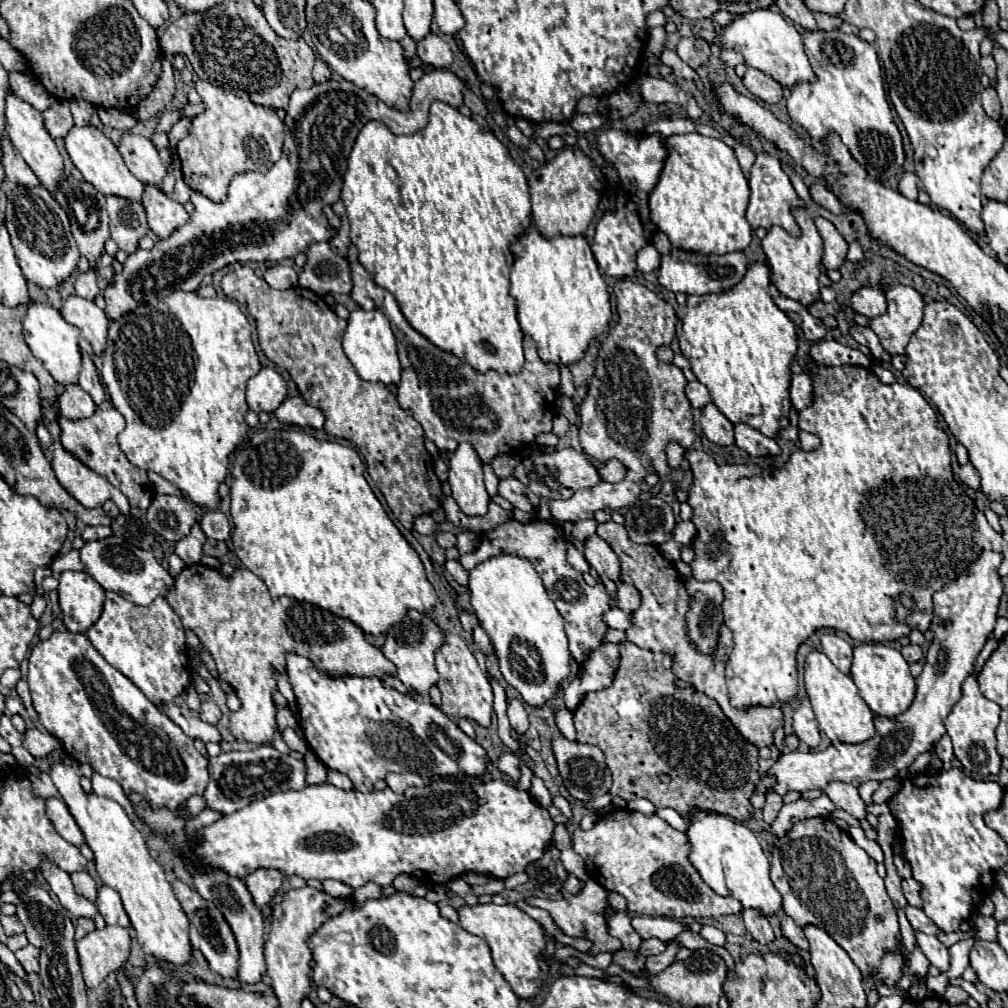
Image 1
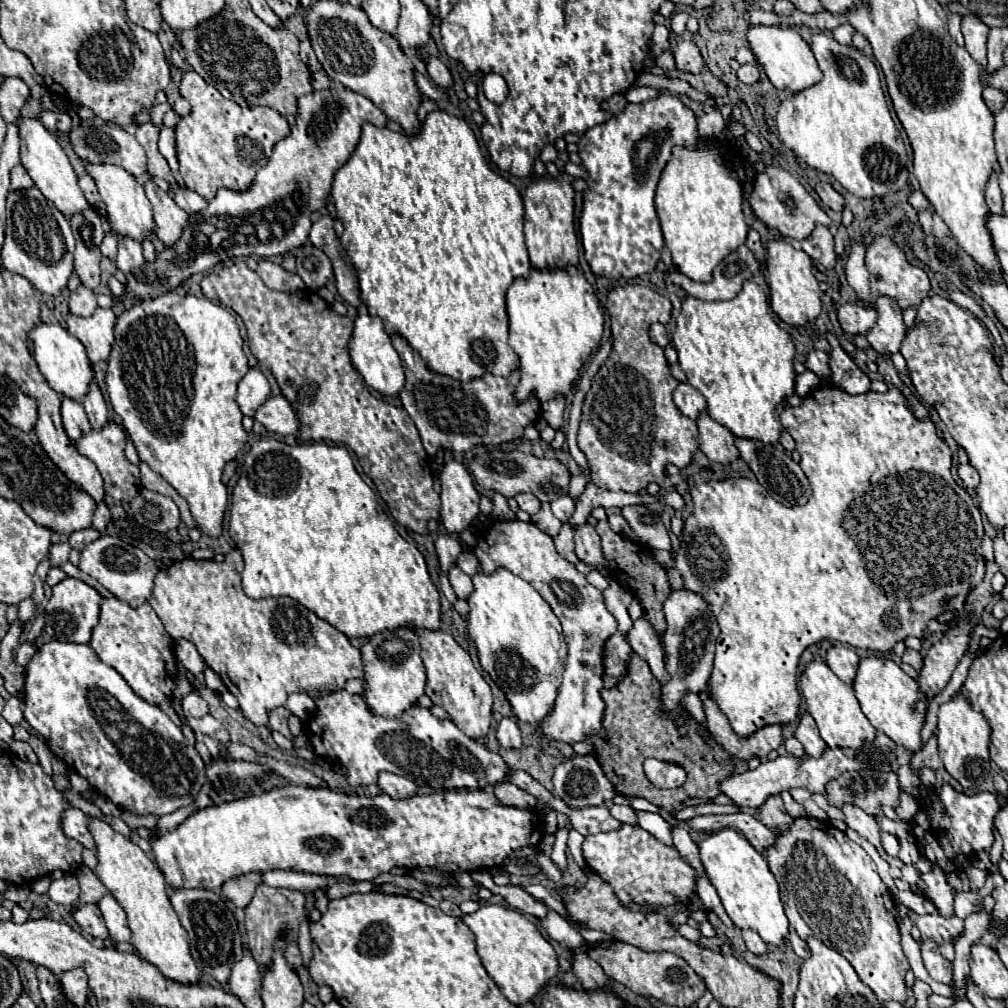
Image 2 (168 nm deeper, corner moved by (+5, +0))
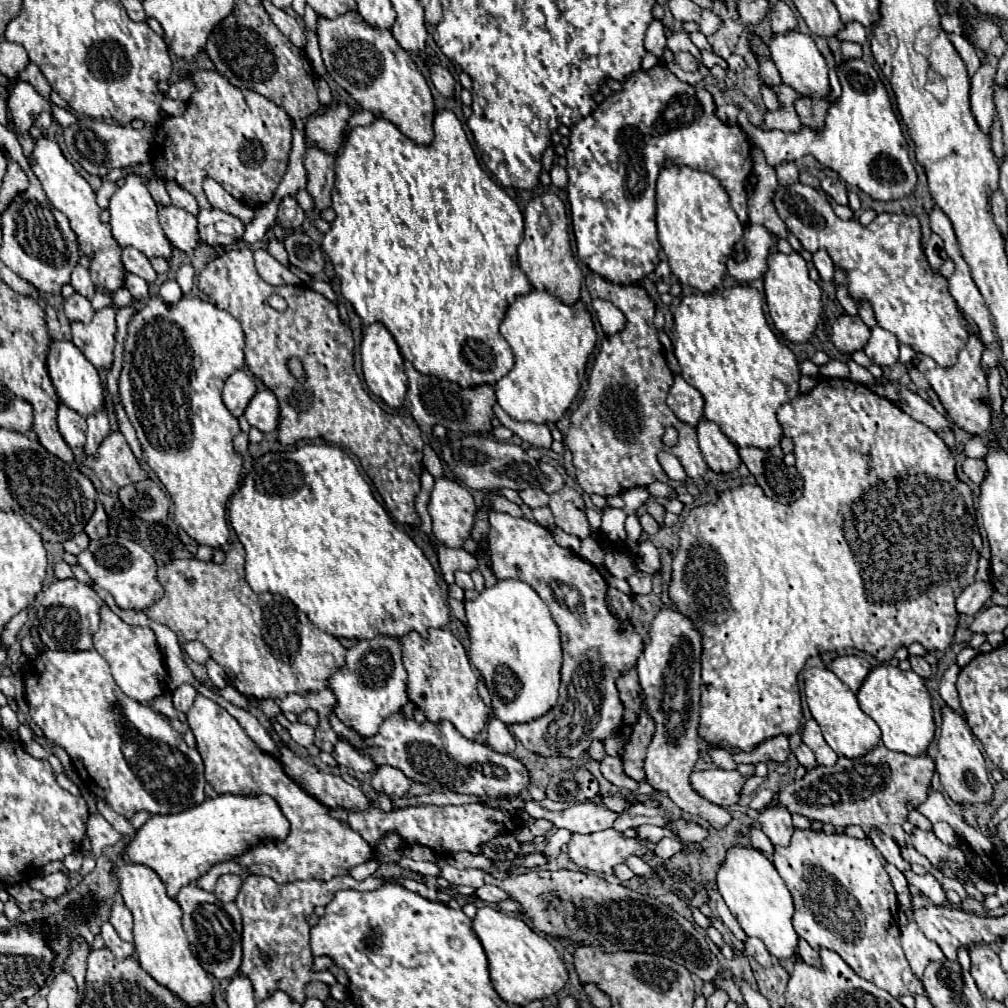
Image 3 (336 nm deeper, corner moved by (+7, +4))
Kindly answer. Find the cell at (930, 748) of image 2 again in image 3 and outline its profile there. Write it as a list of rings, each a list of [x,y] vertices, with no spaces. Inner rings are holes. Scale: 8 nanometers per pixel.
[[[877,746],[859,758],[839,756],[837,764],[831,768],[813,768],[803,776],[803,780],[795,780],[785,786],[779,792],[777,802],[787,806],[791,814],[803,814],[809,820],[829,820],[833,826],[843,828],[849,824],[859,824],[865,832],[869,832],[871,828],[879,828],[899,846],[905,846],[907,834],[903,832],[901,824],[907,820],[909,810],[925,802],[933,774],[935,764],[929,754],[907,756]]]

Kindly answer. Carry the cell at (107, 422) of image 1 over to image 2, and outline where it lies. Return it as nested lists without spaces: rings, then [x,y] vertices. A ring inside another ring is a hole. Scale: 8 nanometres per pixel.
[[[109,422],[101,432],[89,432],[85,434],[77,444],[75,444],[77,452],[87,456],[91,462],[95,462],[101,478],[103,478],[103,486],[107,496],[111,496],[117,502],[129,502],[133,496],[137,496],[141,484],[139,484],[139,466],[131,464],[125,458],[125,434],[123,430],[115,424]]]

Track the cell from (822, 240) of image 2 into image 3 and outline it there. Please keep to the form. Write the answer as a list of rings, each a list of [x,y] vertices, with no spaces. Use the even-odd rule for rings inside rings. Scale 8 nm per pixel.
[[[821,248],[821,250],[817,250],[813,254],[813,264],[819,270],[821,280],[833,280],[835,268],[833,268],[833,260],[831,260],[831,256],[829,256],[829,252],[825,248]]]

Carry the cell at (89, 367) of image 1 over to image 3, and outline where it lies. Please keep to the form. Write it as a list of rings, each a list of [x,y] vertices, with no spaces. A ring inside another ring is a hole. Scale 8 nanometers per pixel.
[[[99,408],[99,412],[87,416],[87,442],[85,442],[85,452],[95,454],[97,446],[101,444],[101,440],[109,434],[109,420],[107,420],[107,412],[103,408]]]

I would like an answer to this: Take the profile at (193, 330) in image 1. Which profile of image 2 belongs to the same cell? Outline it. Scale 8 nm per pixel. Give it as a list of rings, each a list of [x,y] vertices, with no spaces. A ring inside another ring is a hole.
[[[165,292],[125,310],[117,318],[115,336],[117,340],[107,368],[107,392],[113,410],[121,416],[123,428],[135,442],[139,458],[187,500],[197,528],[211,538],[219,538],[227,510],[227,486],[221,482],[221,474],[225,464],[233,460],[247,442],[247,432],[241,426],[243,414],[235,402],[235,390],[237,380],[245,376],[249,364],[235,316],[209,298]]]

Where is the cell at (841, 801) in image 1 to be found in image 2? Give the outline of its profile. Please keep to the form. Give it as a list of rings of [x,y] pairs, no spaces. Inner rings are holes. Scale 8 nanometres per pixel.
[[[843,806],[841,812],[845,814],[845,822],[849,828],[853,828],[861,838],[871,842],[875,848],[881,848],[881,830],[879,830],[875,818],[867,816],[857,806]]]

